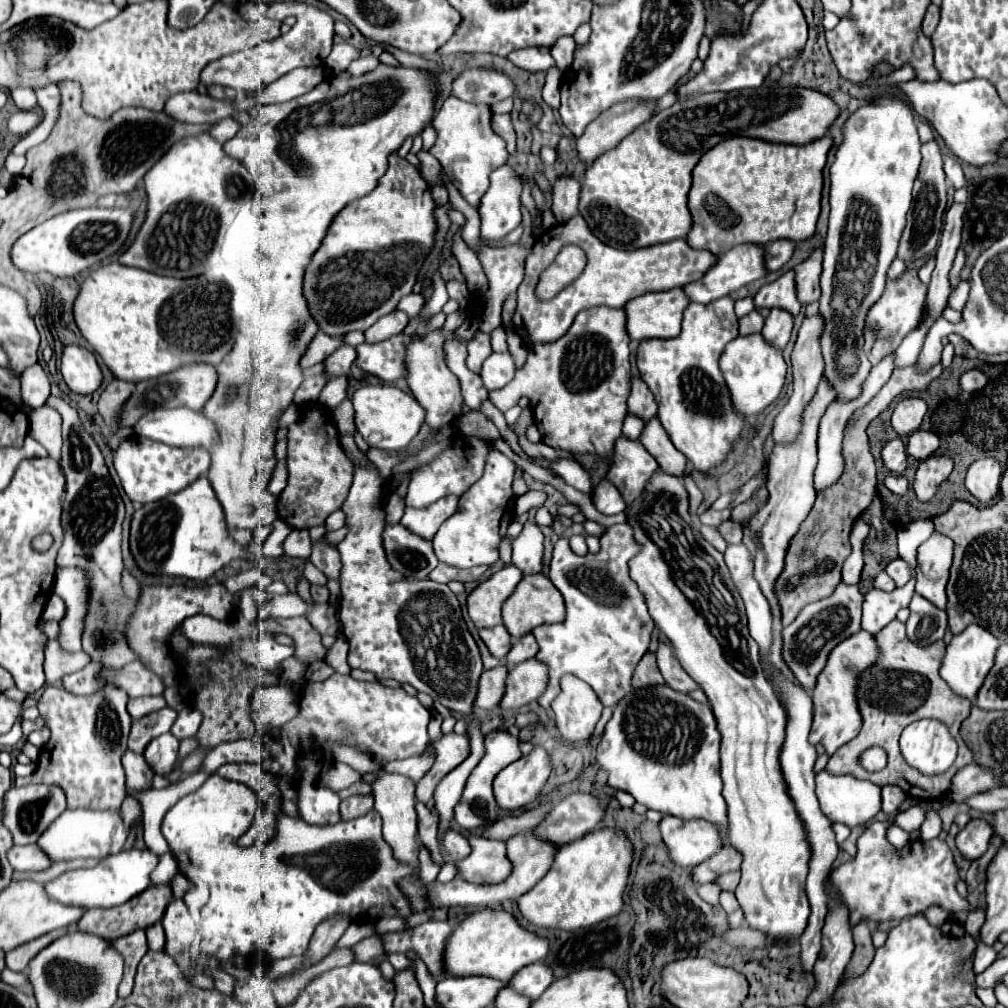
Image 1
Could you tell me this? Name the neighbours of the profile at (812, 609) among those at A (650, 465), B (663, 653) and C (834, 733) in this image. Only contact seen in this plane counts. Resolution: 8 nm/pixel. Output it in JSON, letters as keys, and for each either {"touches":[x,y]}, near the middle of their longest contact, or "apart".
{"A":"apart","B":"apart","C":{"touches":[827,658]}}

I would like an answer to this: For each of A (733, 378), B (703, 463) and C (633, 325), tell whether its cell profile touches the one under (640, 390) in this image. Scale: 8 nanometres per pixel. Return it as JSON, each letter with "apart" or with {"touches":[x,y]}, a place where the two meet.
{"A":"apart","B":{"touches":[651,393]},"C":"apart"}

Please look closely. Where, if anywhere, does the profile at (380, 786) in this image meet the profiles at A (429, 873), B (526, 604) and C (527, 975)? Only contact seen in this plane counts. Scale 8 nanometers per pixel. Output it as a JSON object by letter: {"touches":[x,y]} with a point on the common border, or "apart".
{"A":{"touches":[417,855]},"B":"apart","C":"apart"}

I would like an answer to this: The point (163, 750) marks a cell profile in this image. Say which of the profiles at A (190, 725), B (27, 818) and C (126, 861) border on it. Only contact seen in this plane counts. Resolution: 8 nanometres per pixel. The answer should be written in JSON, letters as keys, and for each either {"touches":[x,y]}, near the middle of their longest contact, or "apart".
{"A":{"touches":[174,735]},"B":"apart","C":"apart"}

